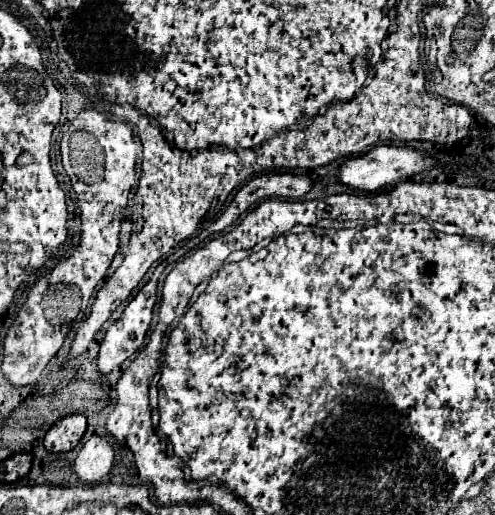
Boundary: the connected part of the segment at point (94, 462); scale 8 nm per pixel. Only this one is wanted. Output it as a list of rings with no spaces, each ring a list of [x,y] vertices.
[[[92,436],[84,442],[82,450],[76,456],[74,470],[82,482],[100,482],[112,468],[114,448],[102,436]]]

